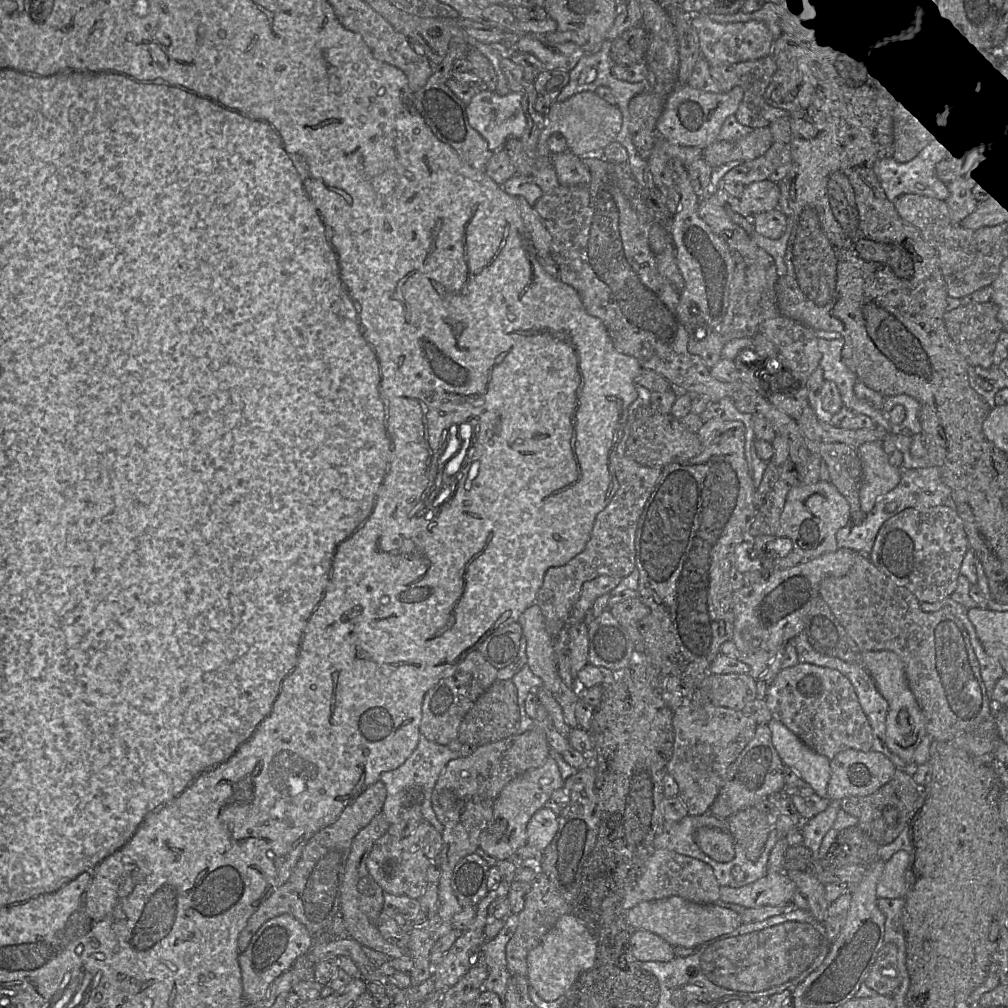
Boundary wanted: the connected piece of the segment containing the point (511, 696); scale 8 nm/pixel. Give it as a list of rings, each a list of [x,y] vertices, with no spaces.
[[[496,680],[475,702],[458,731],[461,744],[482,746],[517,734],[520,725],[517,688],[512,680]]]

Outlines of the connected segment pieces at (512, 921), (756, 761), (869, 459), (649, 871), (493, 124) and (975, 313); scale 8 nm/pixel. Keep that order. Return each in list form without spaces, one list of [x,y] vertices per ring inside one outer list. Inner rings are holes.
[[[511,914],[498,935],[487,940],[482,948],[484,965],[488,969],[488,978],[483,983],[483,990],[496,993],[501,1000],[505,997],[508,981],[512,977],[507,969],[506,944],[513,936],[518,925],[518,917]]]
[[[758,725],[754,737],[722,774],[721,787],[709,813],[718,819],[726,820],[739,810],[784,792],[784,767],[773,746],[769,725]]]
[[[866,442],[857,448],[857,453],[862,464],[860,508],[868,513],[878,499],[899,484],[903,469],[889,463],[882,442]]]
[[[655,849],[635,885],[625,894],[621,907],[628,911],[640,902],[678,896],[690,902],[713,904],[719,899],[719,885],[712,868],[689,856],[667,849]]]
[[[489,90],[477,93],[466,107],[469,124],[488,142],[492,152],[504,149],[510,138],[521,139],[527,119],[522,107],[523,94],[501,96]]]
[[[993,302],[961,305],[944,315],[946,330],[957,350],[969,366],[993,367],[993,355],[1000,335],[1004,332],[998,318],[998,306]]]

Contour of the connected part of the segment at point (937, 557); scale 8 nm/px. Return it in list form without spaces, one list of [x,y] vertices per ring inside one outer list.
[[[907,508],[881,526],[868,558],[894,583],[911,591],[920,603],[935,603],[955,591],[968,548],[962,519],[954,508]]]

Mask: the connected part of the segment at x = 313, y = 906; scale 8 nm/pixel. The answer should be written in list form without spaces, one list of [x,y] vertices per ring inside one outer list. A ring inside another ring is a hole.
[[[377,781],[348,805],[337,821],[318,831],[307,842],[288,881],[263,901],[248,919],[238,938],[240,953],[246,950],[251,938],[266,921],[282,914],[293,916],[314,937],[326,932],[335,916],[340,913],[341,886],[353,839],[382,812],[386,796],[385,785],[382,781]]]

